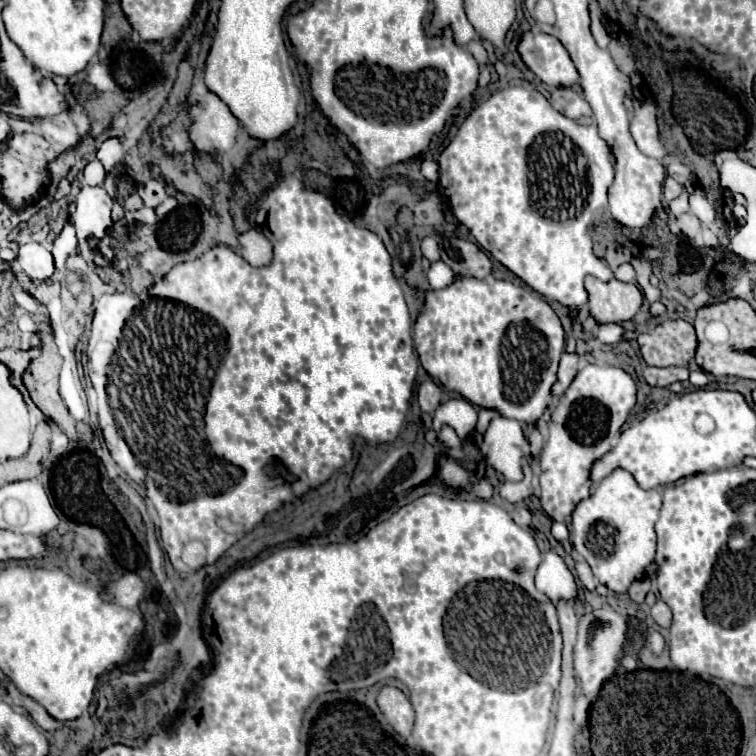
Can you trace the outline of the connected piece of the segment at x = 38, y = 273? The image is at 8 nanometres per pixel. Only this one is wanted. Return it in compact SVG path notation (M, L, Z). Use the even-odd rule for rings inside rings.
M21 244L17 262L23 272L35 280L47 280L55 270L51 252L47 252L41 244Z

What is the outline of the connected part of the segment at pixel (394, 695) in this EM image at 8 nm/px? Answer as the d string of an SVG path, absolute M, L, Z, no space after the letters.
M383 686L379 696L377 696L377 704L383 712L383 716L387 718L387 722L401 734L401 736L409 736L411 728L413 728L413 706L409 702L409 698L393 686Z

